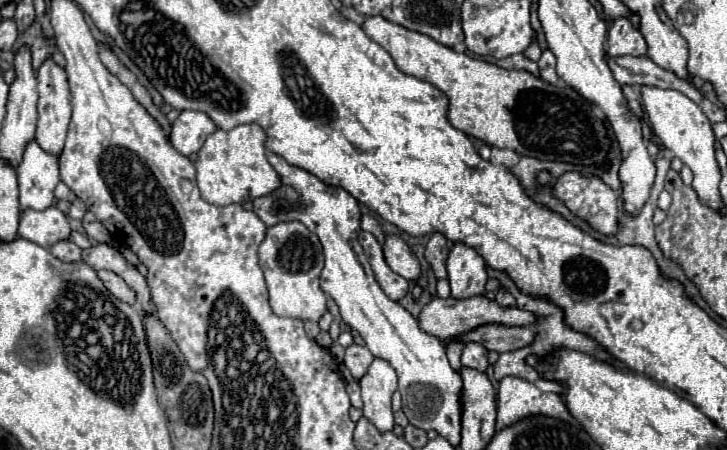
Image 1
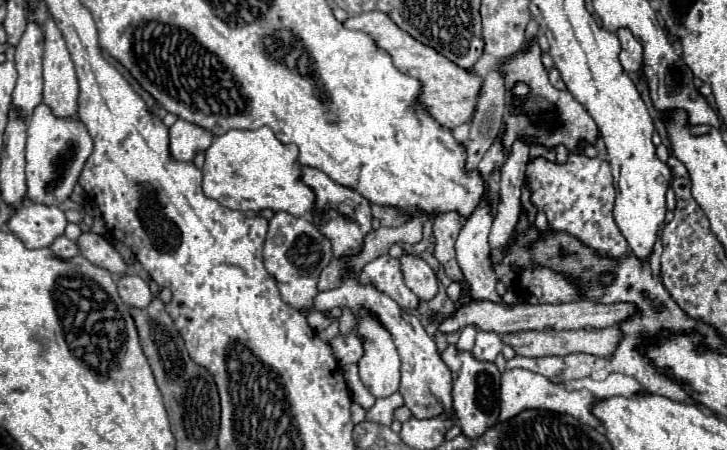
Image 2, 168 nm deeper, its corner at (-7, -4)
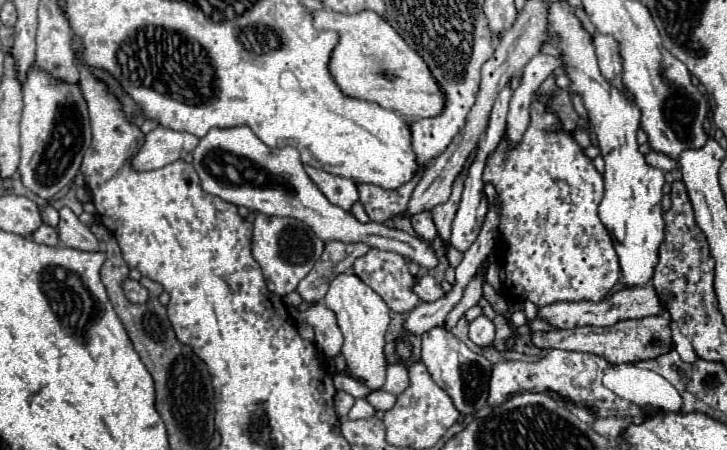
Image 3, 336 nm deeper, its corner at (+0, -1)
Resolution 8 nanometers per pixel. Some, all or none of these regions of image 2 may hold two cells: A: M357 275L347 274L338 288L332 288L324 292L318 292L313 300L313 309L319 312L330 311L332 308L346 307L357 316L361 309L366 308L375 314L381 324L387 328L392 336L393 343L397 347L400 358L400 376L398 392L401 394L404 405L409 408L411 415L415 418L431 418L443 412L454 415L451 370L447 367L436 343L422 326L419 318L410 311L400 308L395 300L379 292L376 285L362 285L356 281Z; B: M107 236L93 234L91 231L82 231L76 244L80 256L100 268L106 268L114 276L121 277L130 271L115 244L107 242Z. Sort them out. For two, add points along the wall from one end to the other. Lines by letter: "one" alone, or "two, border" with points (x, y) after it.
A: one
B: one

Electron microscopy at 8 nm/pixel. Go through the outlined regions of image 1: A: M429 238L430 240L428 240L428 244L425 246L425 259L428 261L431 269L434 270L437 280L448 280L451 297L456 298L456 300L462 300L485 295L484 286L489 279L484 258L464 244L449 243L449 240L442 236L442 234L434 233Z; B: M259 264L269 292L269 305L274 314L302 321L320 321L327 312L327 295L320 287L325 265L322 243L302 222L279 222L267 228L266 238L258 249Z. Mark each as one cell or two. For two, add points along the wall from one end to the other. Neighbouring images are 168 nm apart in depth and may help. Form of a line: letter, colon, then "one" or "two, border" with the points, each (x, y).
A: two, border (452, 244), (446, 261), (447, 278)
B: one

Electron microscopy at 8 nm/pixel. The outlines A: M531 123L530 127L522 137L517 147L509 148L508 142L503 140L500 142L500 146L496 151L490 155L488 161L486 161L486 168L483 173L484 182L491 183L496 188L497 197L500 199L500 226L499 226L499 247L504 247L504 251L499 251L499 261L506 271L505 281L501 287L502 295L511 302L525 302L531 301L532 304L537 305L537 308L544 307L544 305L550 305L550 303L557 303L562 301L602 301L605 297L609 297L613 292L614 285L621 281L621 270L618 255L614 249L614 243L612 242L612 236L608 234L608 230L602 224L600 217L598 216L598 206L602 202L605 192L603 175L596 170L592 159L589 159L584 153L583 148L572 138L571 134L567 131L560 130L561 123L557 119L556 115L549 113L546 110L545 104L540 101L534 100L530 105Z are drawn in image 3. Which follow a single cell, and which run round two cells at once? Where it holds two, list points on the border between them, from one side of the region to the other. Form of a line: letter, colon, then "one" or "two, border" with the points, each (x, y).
A: one

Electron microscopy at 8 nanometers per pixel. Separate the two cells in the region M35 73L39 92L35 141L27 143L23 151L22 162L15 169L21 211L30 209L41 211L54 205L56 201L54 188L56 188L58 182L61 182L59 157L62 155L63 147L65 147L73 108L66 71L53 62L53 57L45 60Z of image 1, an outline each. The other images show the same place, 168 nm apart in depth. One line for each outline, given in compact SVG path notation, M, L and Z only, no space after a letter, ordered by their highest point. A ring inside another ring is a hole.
M53 57L45 60L38 71L35 71L37 78L37 90L39 100L37 103L37 128L35 133L35 142L42 150L51 155L60 157L65 147L66 137L69 130L69 124L72 115L71 95L65 69L57 66L53 62Z
M32 141L27 143L22 162L15 170L21 211L41 211L54 205L54 188L61 182L57 155L46 153Z

